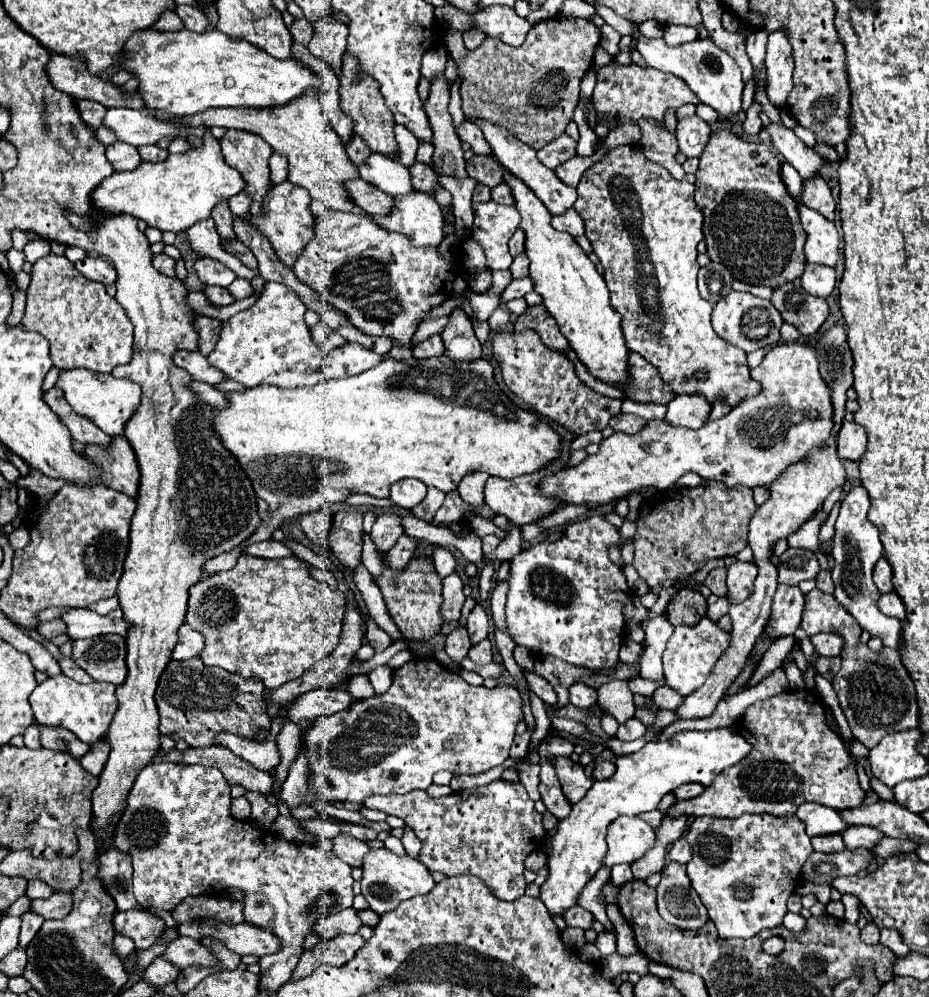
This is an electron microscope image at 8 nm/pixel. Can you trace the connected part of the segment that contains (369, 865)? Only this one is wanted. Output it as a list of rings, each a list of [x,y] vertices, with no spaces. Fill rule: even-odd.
[[[385,847],[371,849],[365,855],[361,895],[369,901],[369,907],[379,915],[395,909],[395,905],[405,899],[429,893],[433,889],[433,885],[435,885],[435,881],[431,877],[431,871],[423,863],[419,863],[417,859],[413,859],[409,855],[395,855]]]

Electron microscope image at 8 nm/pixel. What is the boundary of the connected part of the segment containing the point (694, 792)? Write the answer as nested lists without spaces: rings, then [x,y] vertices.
[[[685,783],[675,789],[675,795],[677,795],[677,799],[693,799],[693,797],[701,795],[703,791],[705,791],[705,785],[701,785],[701,783]]]

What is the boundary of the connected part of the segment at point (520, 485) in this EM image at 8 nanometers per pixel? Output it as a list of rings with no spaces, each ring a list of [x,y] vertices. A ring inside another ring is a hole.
[[[545,469],[515,479],[489,477],[485,485],[485,503],[493,513],[505,515],[515,525],[527,525],[557,509],[555,501],[539,493],[539,479]]]

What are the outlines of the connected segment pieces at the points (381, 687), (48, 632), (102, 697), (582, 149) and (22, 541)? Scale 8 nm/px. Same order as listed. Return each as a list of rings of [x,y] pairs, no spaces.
[[[379,665],[375,669],[375,673],[369,675],[369,681],[371,681],[373,689],[375,689],[375,695],[381,695],[381,693],[385,693],[389,689],[391,673],[393,673],[393,669],[389,665]]]
[[[53,619],[53,621],[47,621],[47,623],[39,623],[37,631],[39,631],[39,635],[43,635],[47,641],[51,641],[53,637],[65,633],[65,625],[63,625],[59,619]]]
[[[65,675],[49,677],[37,689],[31,693],[29,703],[35,713],[35,721],[41,725],[51,725],[51,727],[65,727],[71,729],[81,741],[93,743],[99,737],[105,737],[107,727],[111,723],[111,717],[117,709],[115,701],[115,685],[113,683],[101,683],[93,681],[89,685],[81,685],[71,681]]]
[[[577,107],[575,115],[573,115],[573,121],[577,121],[579,125],[579,149],[577,149],[577,155],[591,155],[599,143],[599,137],[593,133],[593,129],[583,121],[583,111]]]
[[[19,527],[19,529],[15,529],[15,531],[9,535],[9,545],[11,545],[15,551],[17,551],[17,549],[23,549],[27,543],[29,543],[27,527]]]

